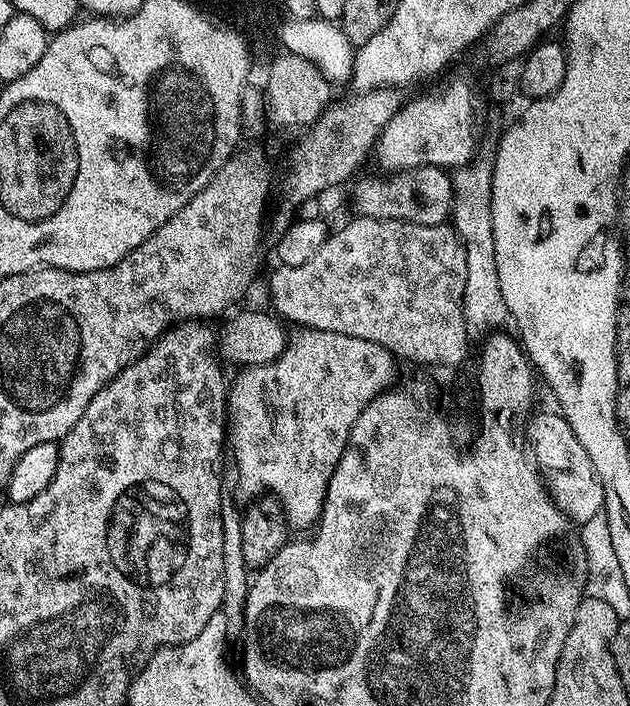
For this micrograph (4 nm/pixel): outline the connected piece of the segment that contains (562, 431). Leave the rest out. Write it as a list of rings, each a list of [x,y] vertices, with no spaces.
[[[555,415],[540,416],[536,420],[536,429],[532,432],[532,440],[536,443],[535,459],[546,473],[556,505],[577,525],[583,526],[587,520],[604,512],[604,484],[600,481],[594,462],[590,460],[590,454],[586,452],[586,446],[582,446],[563,415]]]

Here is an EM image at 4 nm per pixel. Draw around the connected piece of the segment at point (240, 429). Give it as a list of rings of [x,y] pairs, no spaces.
[[[306,328],[297,331],[297,336],[284,349],[284,353],[278,357],[274,364],[257,364],[243,369],[241,376],[237,378],[236,385],[231,385],[230,397],[227,399],[227,407],[230,409],[230,456],[236,459],[234,469],[237,474],[237,486],[241,493],[245,492],[248,498],[260,498],[267,494],[269,497],[279,500],[288,516],[289,525],[293,529],[311,529],[320,519],[320,511],[324,505],[324,495],[328,489],[330,478],[342,458],[344,448],[348,444],[348,436],[352,433],[354,422],[366,410],[371,400],[375,400],[382,392],[389,391],[393,387],[392,379],[396,376],[397,357],[387,352],[380,344],[375,344],[362,338],[343,336],[337,332],[319,332],[316,328]]]

